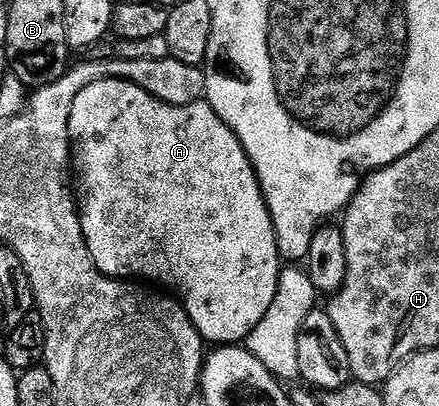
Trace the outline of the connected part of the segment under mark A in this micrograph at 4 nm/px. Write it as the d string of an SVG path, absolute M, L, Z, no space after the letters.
M106 78L89 84L73 100L73 108L69 116L69 136L71 137L73 178L77 183L79 217L83 220L85 244L89 248L89 256L93 256L93 264L97 264L99 271L102 274L108 274L110 278L142 280L144 283L154 284L170 292L182 302L189 320L197 328L204 343L242 343L249 336L249 332L253 332L253 328L261 324L261 316L269 312L269 304L273 304L273 296L277 296L281 259L277 248L275 225L271 219L263 189L257 180L253 164L241 140L237 140L233 128L229 128L229 124L225 124L221 116L213 112L213 108L206 100L174 106L157 100L149 92L137 88L137 84L122 82L120 78Z

